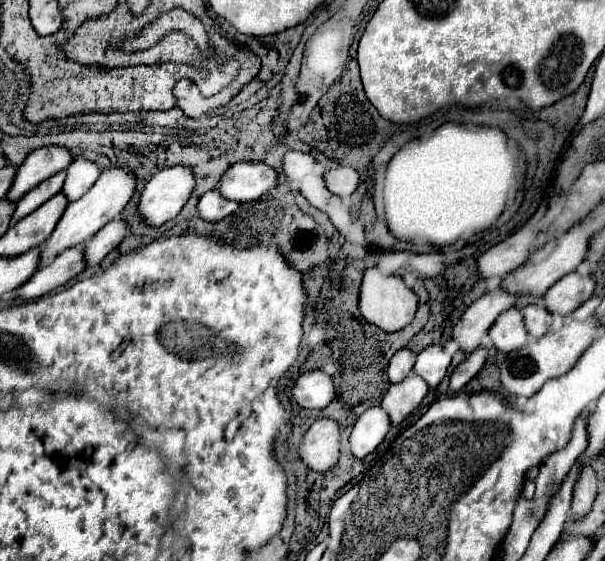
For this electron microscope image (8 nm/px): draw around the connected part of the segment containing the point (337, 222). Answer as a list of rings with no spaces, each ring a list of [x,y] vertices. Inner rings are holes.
[[[287,151],[283,157],[283,171],[289,181],[297,181],[301,195],[319,211],[327,213],[331,223],[337,227],[341,235],[347,235],[353,217],[349,207],[341,201],[341,197],[329,193],[323,181],[323,171],[319,169],[317,161],[309,153]]]

